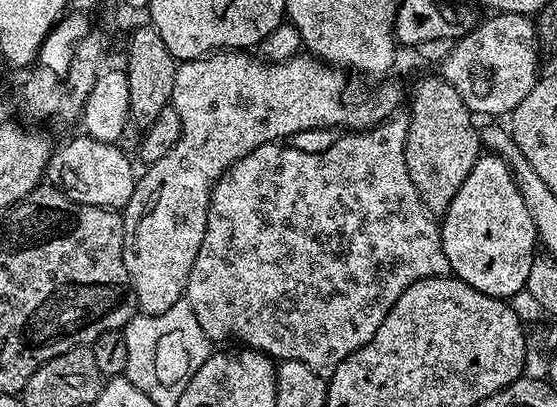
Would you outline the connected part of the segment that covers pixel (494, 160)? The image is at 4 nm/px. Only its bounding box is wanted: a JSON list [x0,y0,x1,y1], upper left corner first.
[440,154,538,300]

